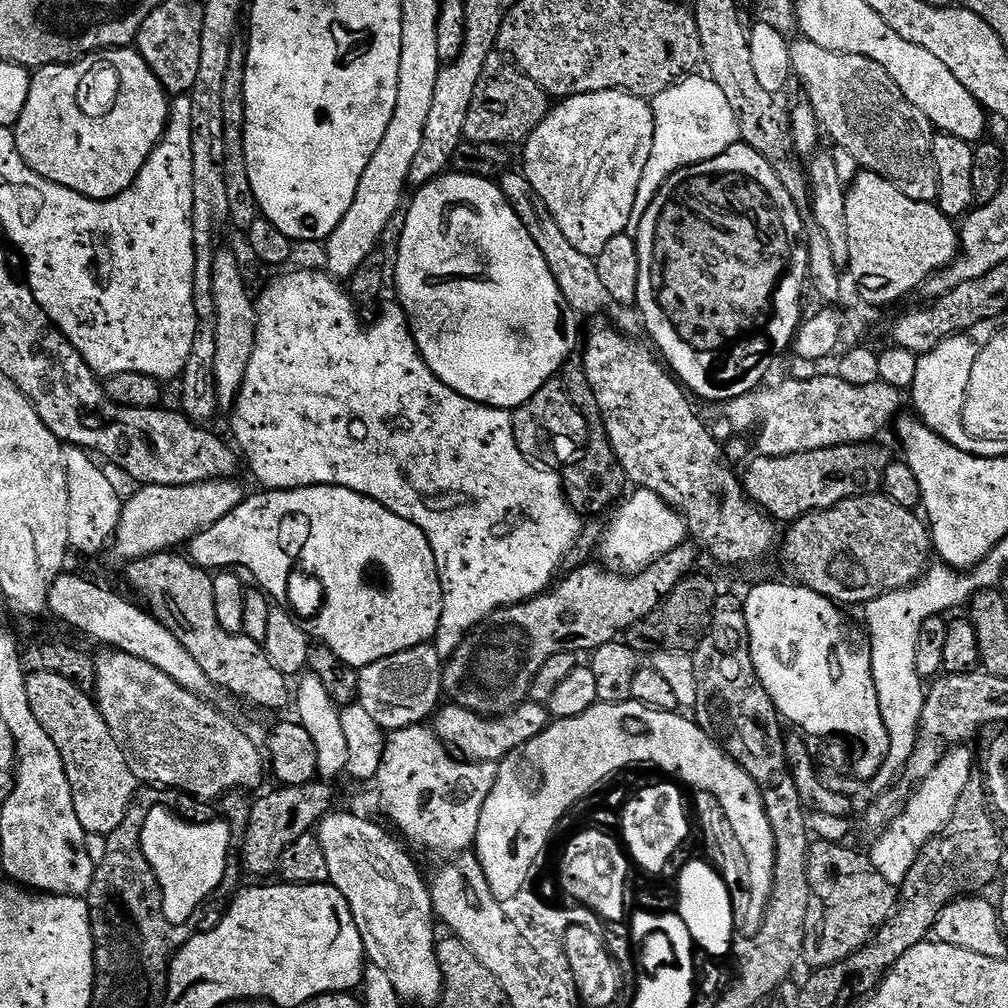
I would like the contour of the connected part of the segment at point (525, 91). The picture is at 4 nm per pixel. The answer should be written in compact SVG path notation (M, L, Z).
M493 54L486 62L482 78L478 78L478 90L474 90L474 102L470 102L470 114L466 114L464 140L470 144L519 145L543 122L549 107L547 92L515 67L511 60Z

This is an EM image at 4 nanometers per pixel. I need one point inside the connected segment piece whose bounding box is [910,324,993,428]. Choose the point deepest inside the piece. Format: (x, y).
(942, 373)

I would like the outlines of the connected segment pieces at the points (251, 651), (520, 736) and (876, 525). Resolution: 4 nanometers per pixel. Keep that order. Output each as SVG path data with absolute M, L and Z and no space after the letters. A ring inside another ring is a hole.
M169 550L159 552L153 556L147 556L145 560L134 560L127 565L124 576L128 579L128 584L145 600L147 611L156 617L178 642L186 648L187 653L206 670L206 678L215 684L221 693L229 692L232 696L237 696L240 700L245 700L248 704L253 704L256 708L269 708L276 712L279 708L289 707L290 688L288 692L289 677L282 674L282 670L274 670L270 658L266 658L264 645L254 642L254 638L246 638L244 635L226 634L222 626L218 626L218 617L214 611L214 582L212 576L205 569L193 564L187 555L181 556L175 551Z
M448 702L435 713L435 720L436 737L442 741L445 748L469 762L490 765L495 765L501 758L518 750L518 746L526 746L530 738L538 738L538 734L546 731L550 723L547 707L531 702L520 704L513 712L504 716L474 714L462 706Z
M869 494L843 500L838 502L838 506L830 506L821 512L800 516L787 525L788 533L782 536L779 552L784 559L784 568L801 588L814 590L841 606L863 606L874 598L885 596L887 592L908 588L928 571L928 559L934 556L932 533L927 523L916 515L913 509L898 506L898 502L890 502L888 496Z

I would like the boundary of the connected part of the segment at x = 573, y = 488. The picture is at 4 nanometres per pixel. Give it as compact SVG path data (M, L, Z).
M573 354L568 357L562 369L562 383L572 404L580 411L582 418L588 424L588 443L584 445L582 455L567 465L562 472L564 497L568 499L569 506L581 518L588 518L588 516L596 516L599 512L606 511L612 503L615 505L625 495L626 477L614 450L608 444L602 414L598 410L598 398L594 398L594 390L590 390L590 382L586 378L583 355Z

